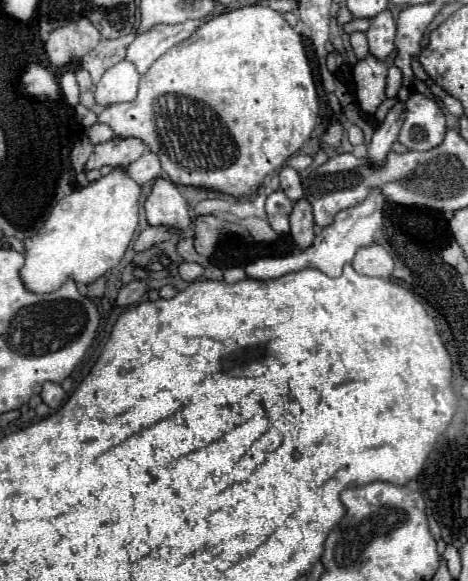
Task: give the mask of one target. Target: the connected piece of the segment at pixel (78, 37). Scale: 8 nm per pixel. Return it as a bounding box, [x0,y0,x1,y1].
[45,20,101,66]

